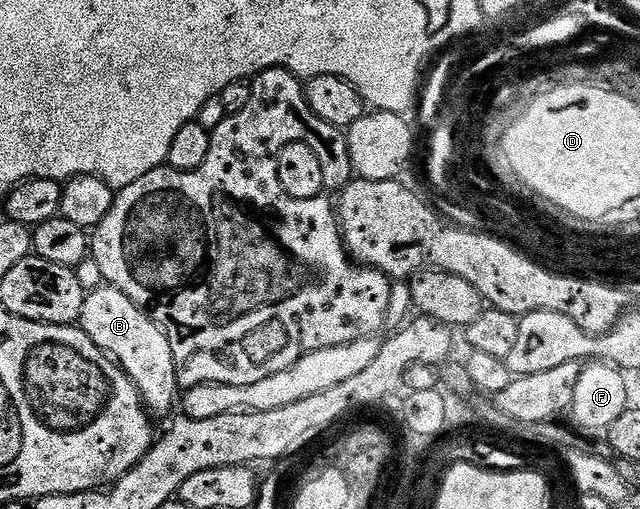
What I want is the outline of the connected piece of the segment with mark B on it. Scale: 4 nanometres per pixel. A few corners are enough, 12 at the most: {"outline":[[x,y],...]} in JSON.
{"outline":[[110,285],[81,329],[135,382],[152,416],[181,388],[165,333]]}

